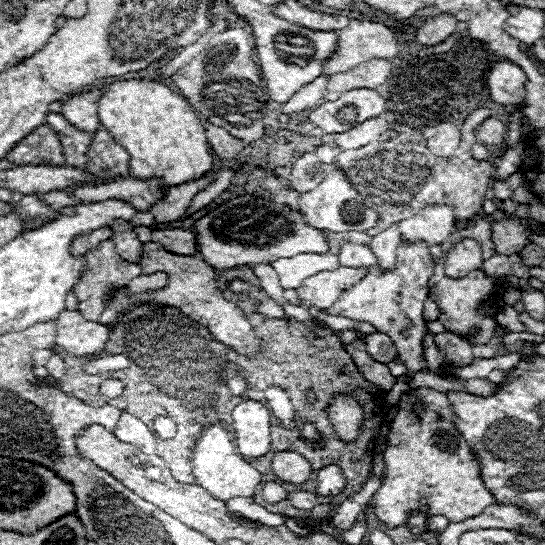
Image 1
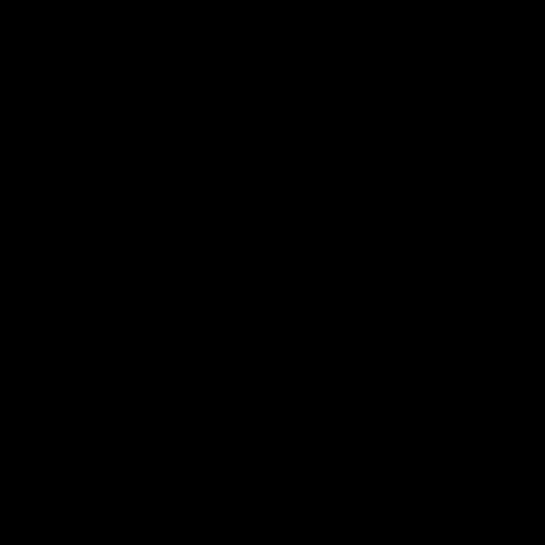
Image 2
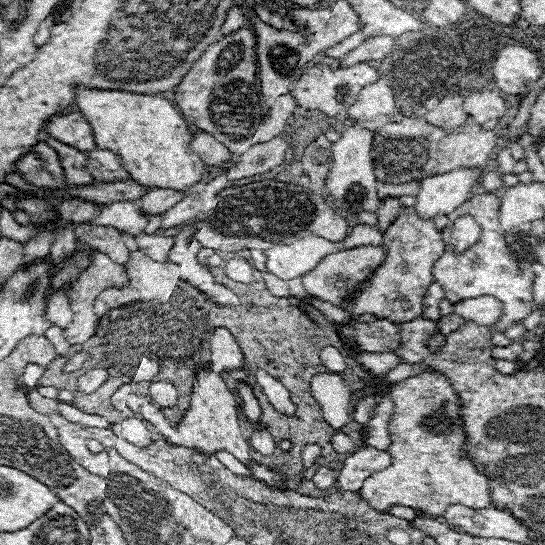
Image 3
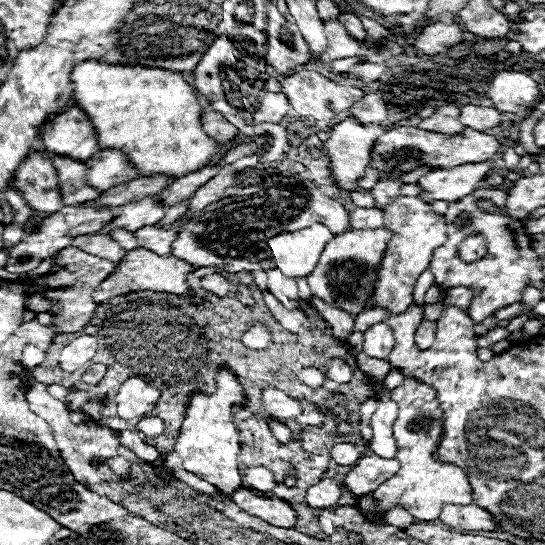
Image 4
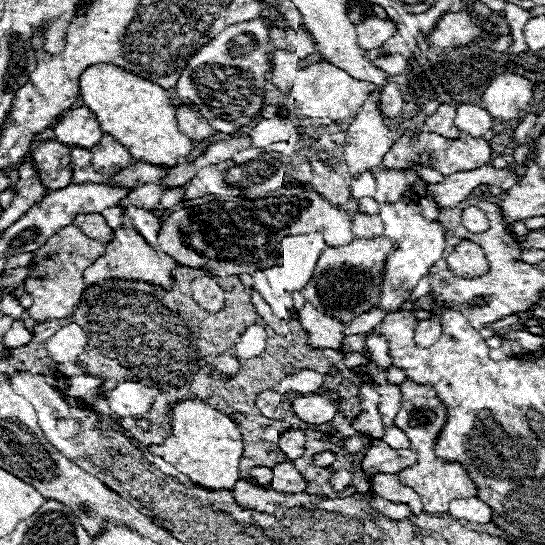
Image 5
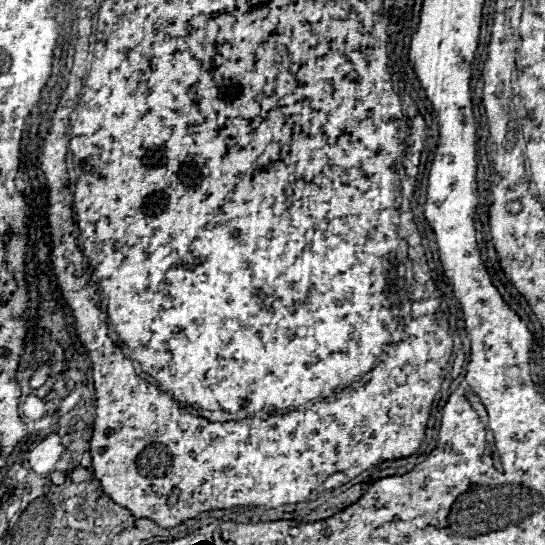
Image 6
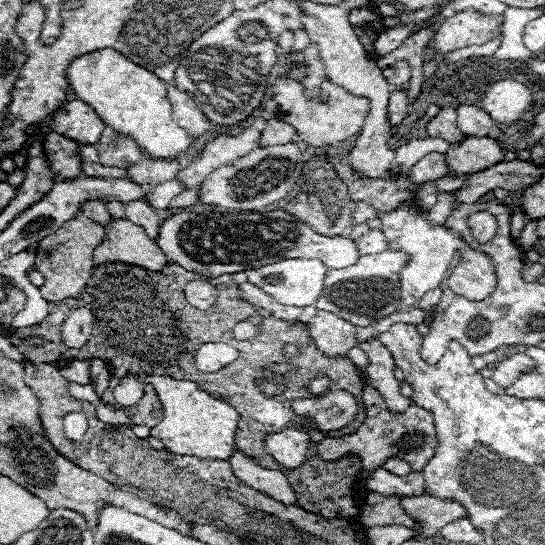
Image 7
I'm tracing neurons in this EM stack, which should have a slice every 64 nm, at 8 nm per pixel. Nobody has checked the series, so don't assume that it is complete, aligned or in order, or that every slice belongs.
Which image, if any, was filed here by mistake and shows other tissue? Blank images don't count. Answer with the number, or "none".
6

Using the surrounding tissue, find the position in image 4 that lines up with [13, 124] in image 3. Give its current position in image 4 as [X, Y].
[12, 126]

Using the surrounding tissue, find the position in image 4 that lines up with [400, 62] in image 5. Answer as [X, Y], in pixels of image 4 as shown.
[381, 70]

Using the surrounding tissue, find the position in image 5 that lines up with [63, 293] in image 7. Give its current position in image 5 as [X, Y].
[48, 311]

